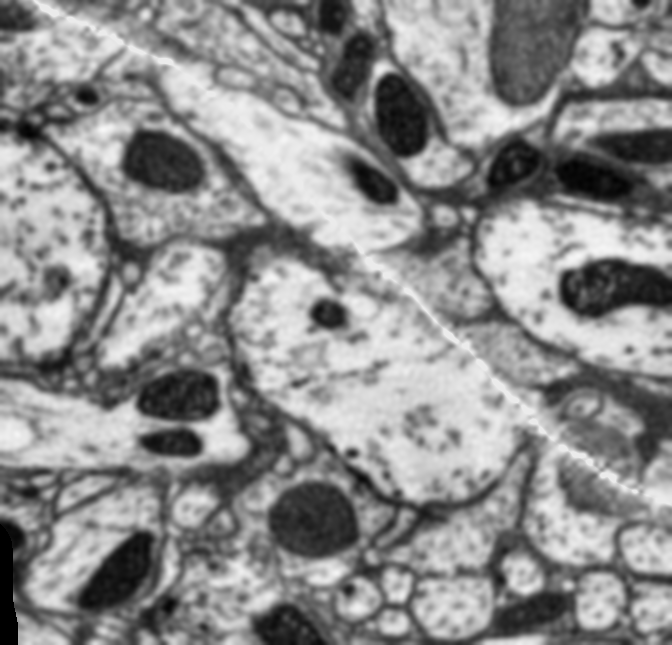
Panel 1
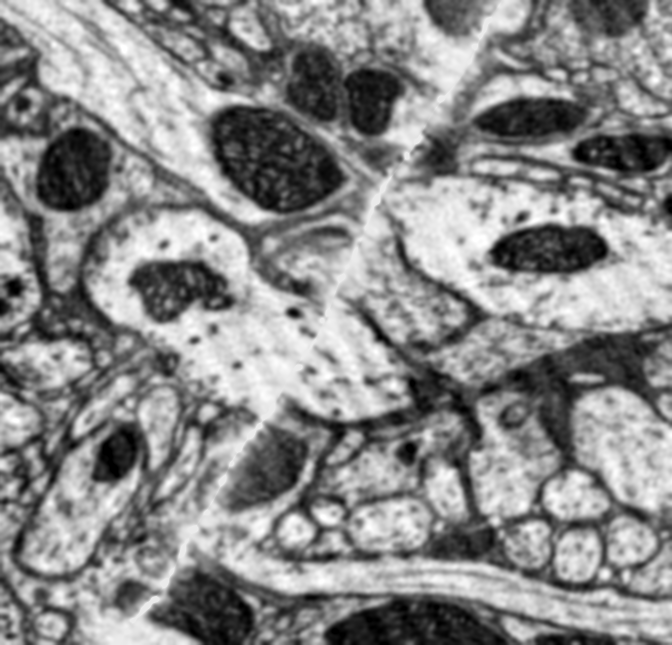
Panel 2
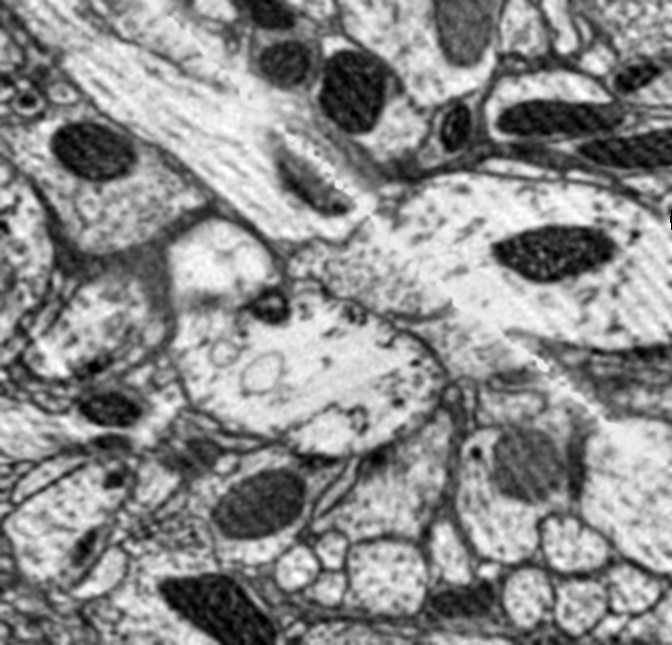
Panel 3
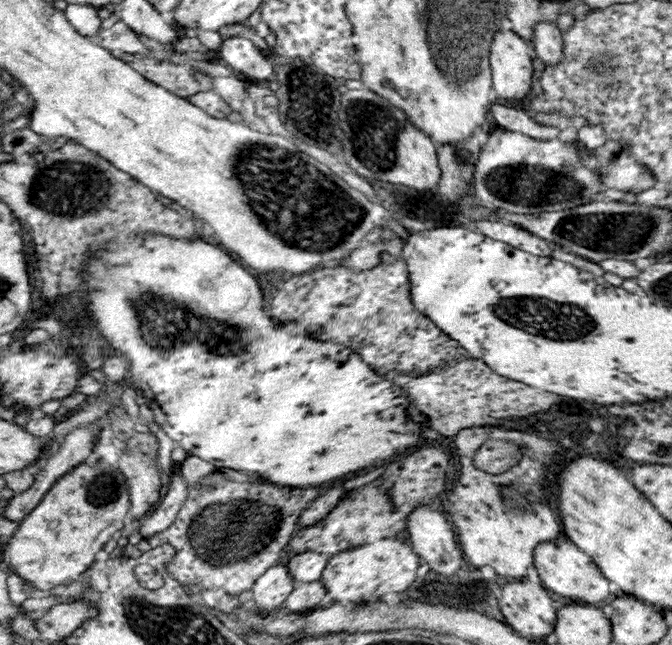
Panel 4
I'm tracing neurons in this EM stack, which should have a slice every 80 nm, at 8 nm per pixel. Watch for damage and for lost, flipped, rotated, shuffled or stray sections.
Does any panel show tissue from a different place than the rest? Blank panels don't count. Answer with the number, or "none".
none

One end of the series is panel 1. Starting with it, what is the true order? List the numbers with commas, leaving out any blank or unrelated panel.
1, 3, 4, 2

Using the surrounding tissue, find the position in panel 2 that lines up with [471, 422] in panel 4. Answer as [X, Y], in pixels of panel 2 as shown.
[492, 384]

